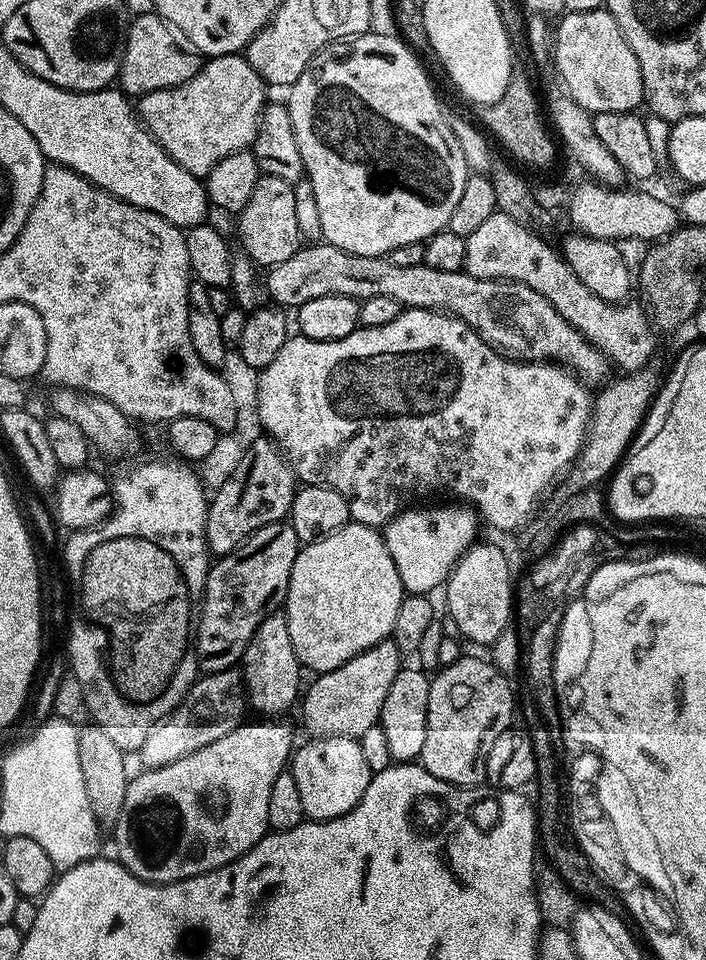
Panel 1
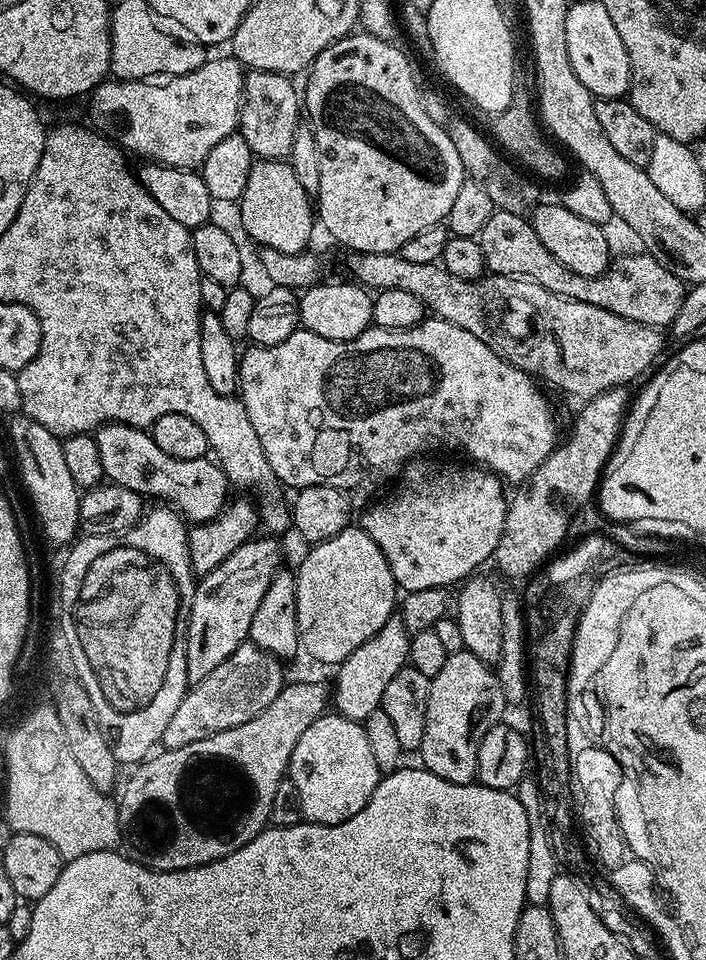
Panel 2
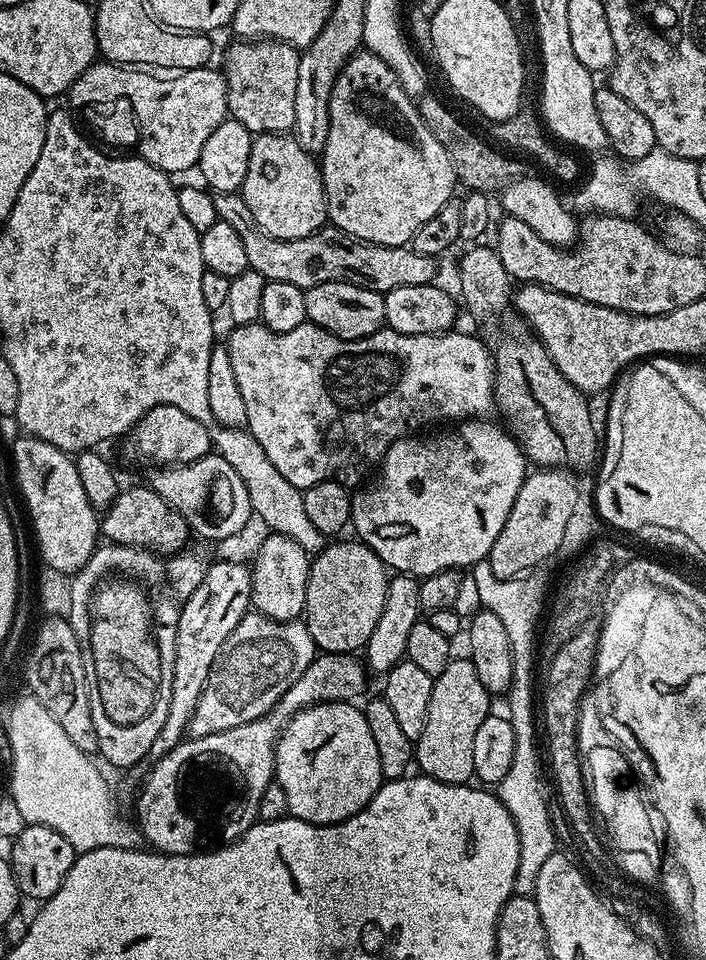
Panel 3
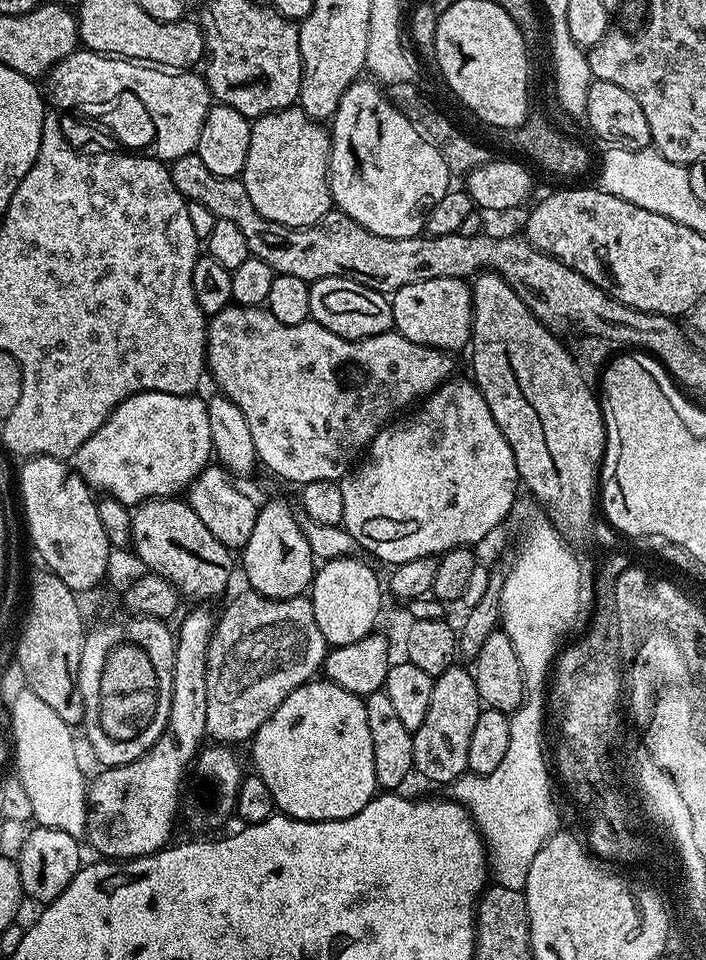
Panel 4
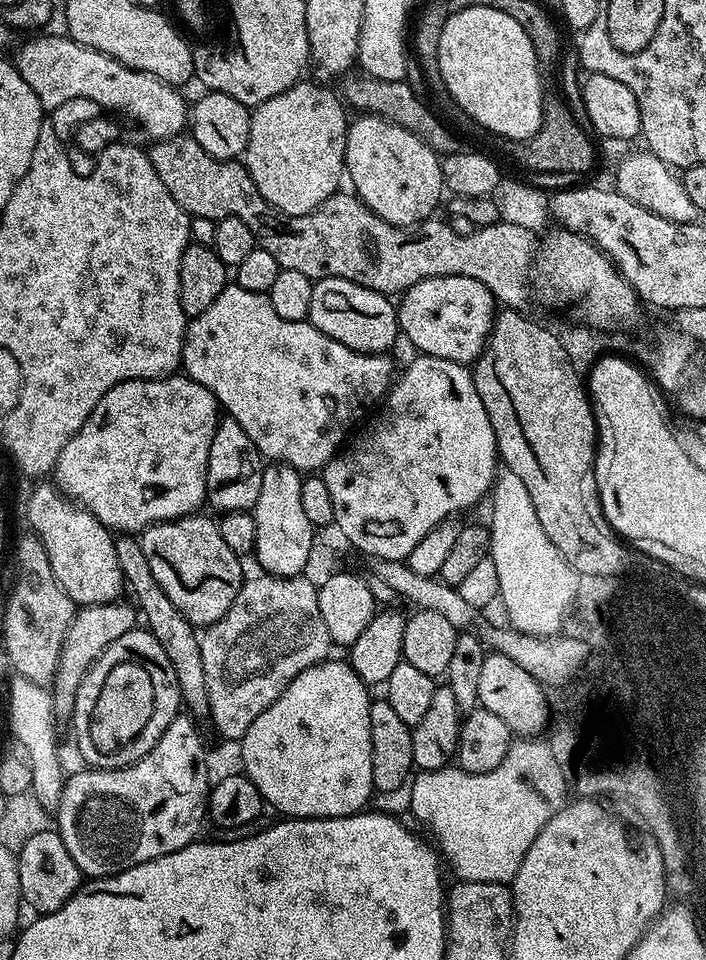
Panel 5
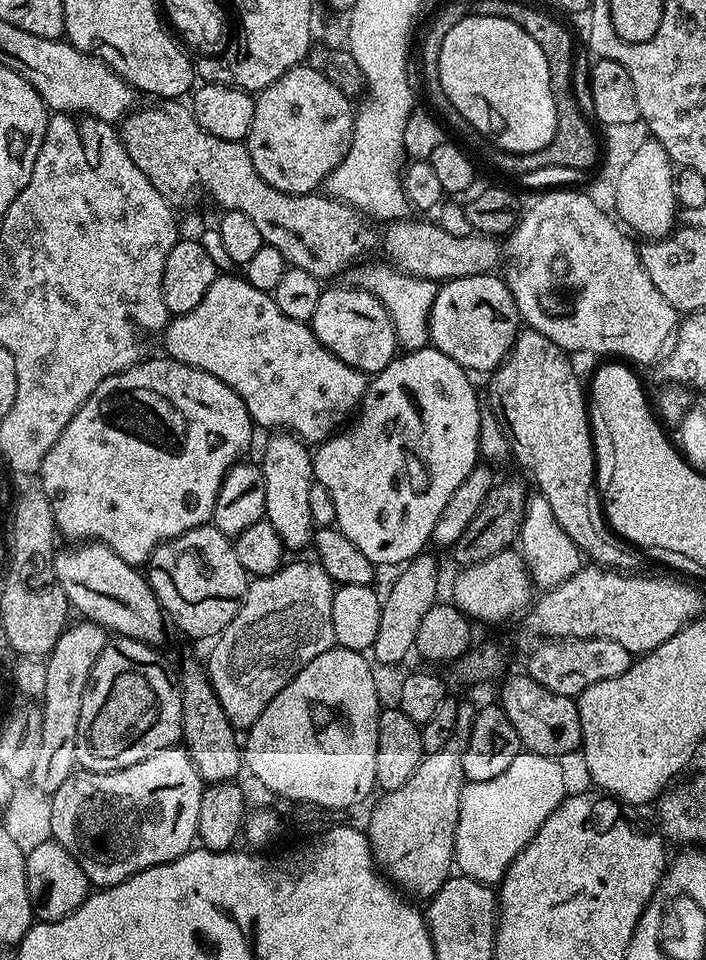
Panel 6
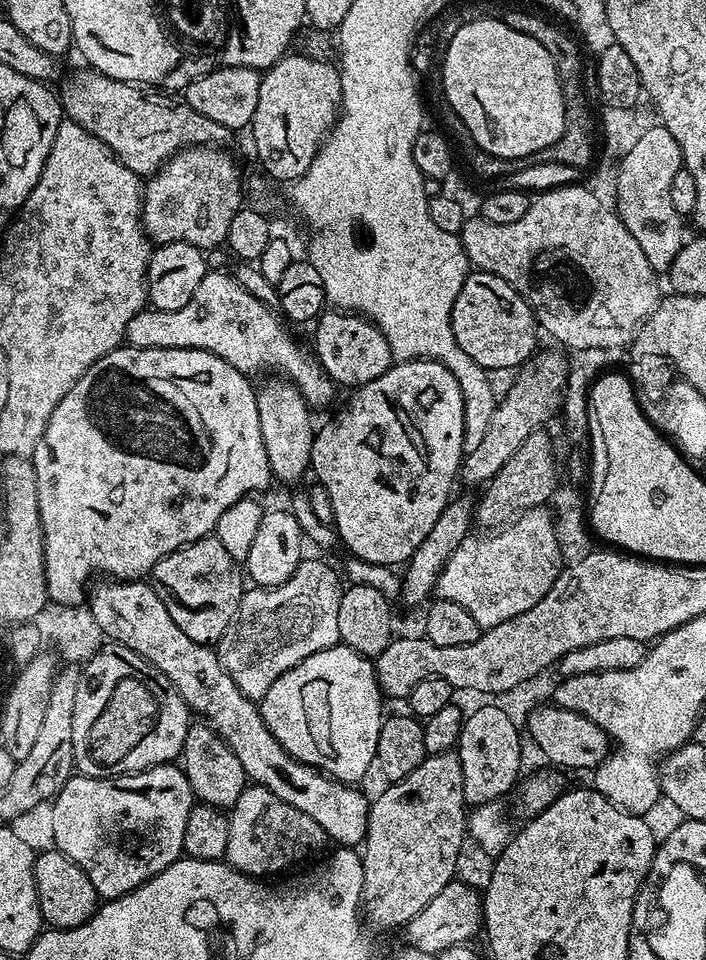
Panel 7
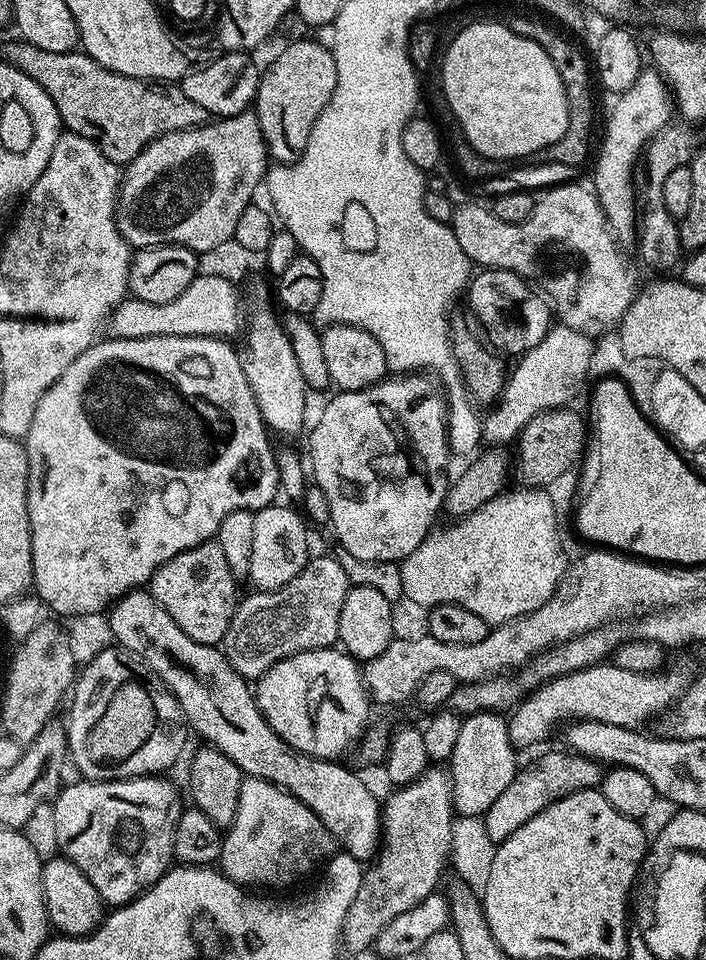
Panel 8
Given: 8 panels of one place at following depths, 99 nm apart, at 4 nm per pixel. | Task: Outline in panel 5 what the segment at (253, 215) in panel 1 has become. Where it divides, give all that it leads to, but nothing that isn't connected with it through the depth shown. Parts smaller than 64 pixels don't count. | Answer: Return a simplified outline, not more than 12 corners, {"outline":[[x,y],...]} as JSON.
{"outline":[[320,82],[251,109],[242,163],[305,216],[341,191],[350,116]]}

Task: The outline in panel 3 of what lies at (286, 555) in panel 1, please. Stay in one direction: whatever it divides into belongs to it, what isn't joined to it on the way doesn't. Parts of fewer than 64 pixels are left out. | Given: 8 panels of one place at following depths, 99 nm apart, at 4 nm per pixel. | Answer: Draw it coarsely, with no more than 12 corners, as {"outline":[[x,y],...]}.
{"outline":[[209,563],[176,627],[153,757],[185,739],[210,666],[251,602],[252,569]]}

